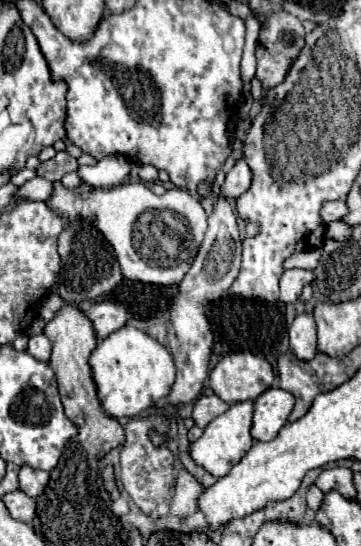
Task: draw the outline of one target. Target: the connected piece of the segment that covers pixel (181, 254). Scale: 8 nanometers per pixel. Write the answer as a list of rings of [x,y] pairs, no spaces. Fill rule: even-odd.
[[[52,182],[52,194],[46,204],[62,218],[88,220],[112,244],[124,278],[144,284],[178,284],[192,266],[208,226],[208,214],[188,190],[172,188],[156,196],[144,182],[126,182],[110,190],[100,190],[86,182],[70,190],[62,182]],[[144,212],[150,212],[148,224],[140,220]]]

